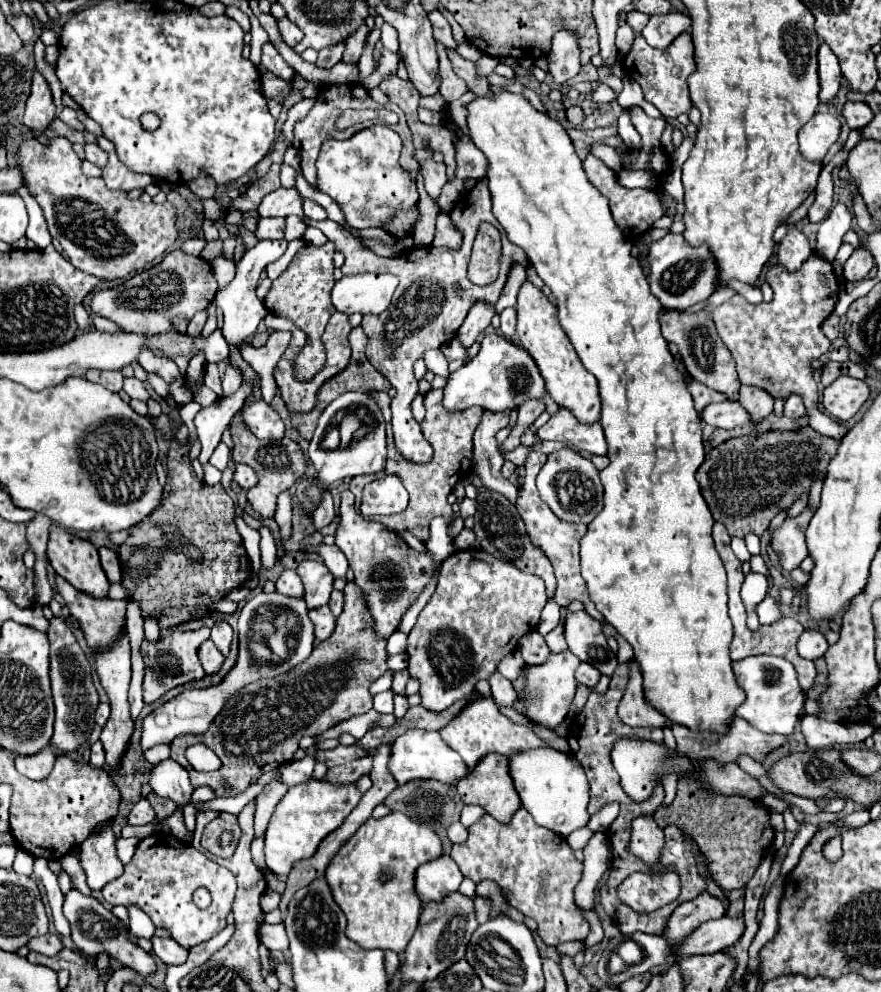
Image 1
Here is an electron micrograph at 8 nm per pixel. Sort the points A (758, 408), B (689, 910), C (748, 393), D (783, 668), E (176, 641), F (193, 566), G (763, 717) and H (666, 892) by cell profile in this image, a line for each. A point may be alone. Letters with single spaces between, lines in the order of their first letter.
A C
B
D G
E
F
H

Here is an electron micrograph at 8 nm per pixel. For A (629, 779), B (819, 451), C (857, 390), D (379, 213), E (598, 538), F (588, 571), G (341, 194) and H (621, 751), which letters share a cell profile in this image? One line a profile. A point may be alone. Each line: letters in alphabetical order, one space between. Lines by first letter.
A H
B
C
D G
E F

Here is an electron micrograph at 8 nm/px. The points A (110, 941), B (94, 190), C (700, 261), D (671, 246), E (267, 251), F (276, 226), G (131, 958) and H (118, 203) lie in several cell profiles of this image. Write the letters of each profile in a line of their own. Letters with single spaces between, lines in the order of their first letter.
A G
B H
C D
E
F

